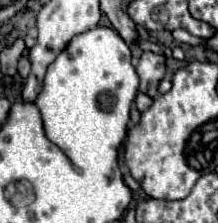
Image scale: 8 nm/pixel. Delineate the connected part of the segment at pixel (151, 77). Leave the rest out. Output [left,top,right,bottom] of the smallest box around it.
[137,53,165,97]

